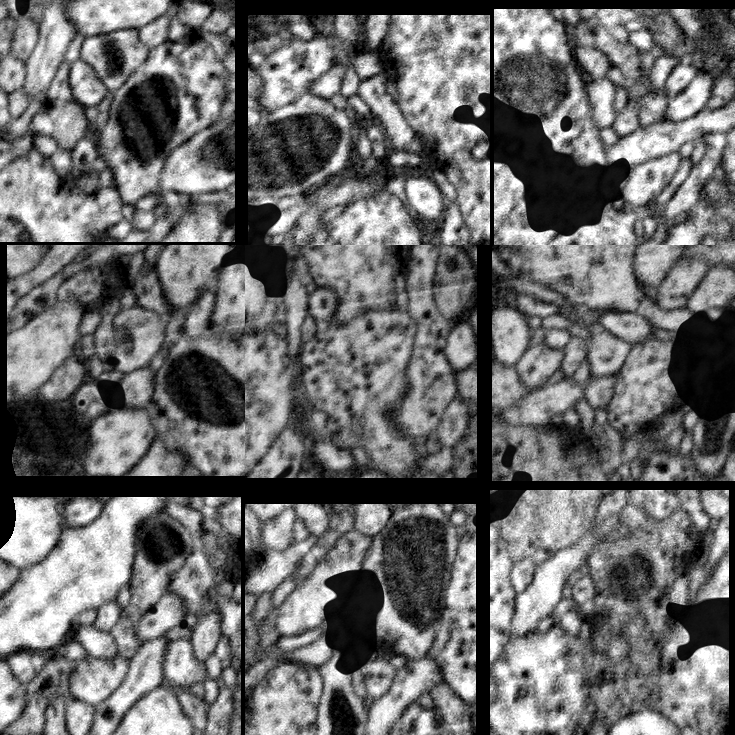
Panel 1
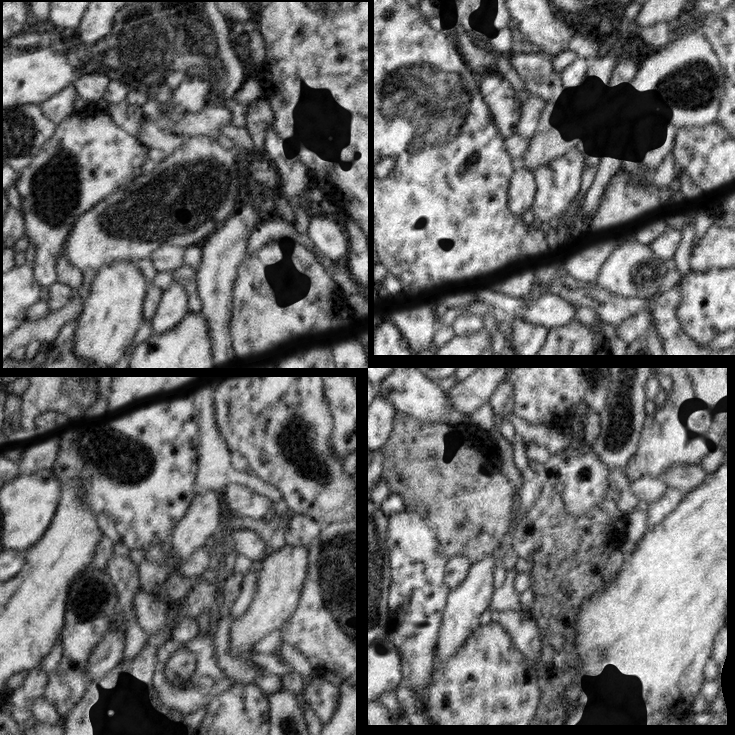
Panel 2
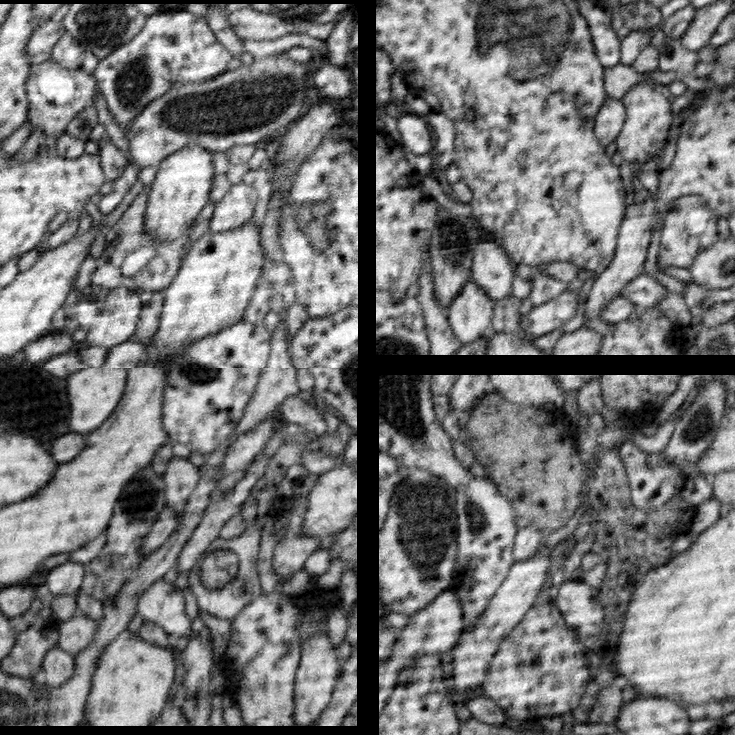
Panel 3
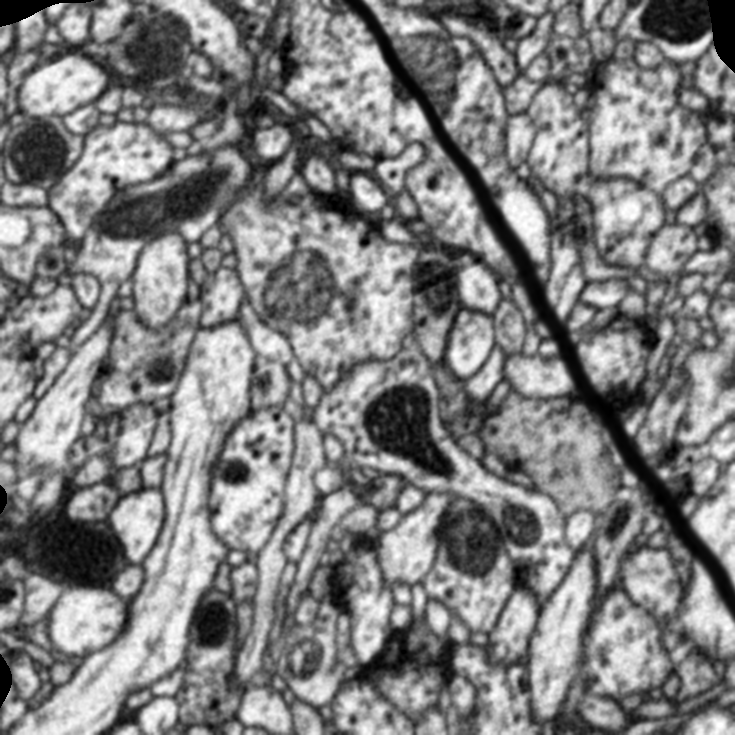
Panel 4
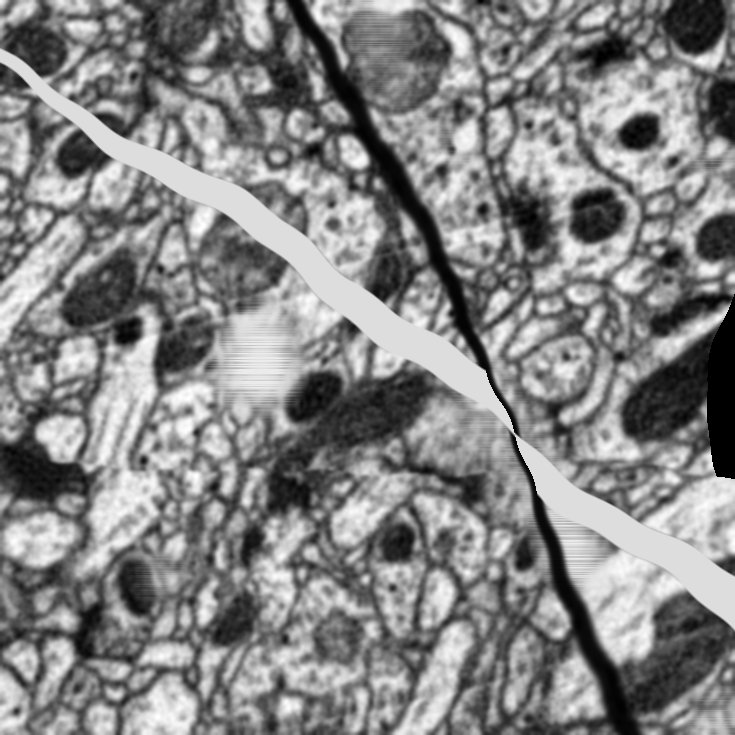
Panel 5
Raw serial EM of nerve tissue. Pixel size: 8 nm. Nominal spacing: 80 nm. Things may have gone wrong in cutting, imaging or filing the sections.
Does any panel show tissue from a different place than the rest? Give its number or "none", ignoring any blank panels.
none

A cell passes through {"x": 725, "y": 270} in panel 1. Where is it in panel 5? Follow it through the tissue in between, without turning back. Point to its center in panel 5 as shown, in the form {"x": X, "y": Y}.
{"x": 634, "y": 279}

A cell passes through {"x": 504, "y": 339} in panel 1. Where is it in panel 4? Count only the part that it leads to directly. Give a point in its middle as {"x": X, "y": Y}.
{"x": 479, "y": 287}

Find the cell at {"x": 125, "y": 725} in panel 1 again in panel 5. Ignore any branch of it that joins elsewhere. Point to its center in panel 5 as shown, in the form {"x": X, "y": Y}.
{"x": 156, "y": 726}

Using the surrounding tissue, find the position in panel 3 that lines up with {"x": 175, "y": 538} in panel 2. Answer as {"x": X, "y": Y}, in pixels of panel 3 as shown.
{"x": 230, "y": 444}

